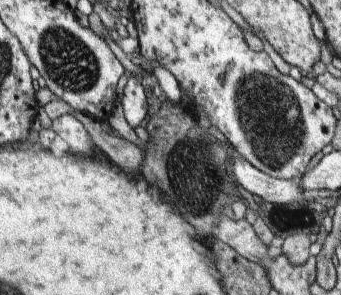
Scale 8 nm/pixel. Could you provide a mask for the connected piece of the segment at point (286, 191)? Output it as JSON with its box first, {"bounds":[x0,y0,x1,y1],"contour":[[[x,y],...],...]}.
{"bounds":[232,154,304,204],"contour":[[[232,154],[232,170],[238,176],[238,182],[252,194],[262,196],[266,202],[290,204],[304,202],[304,190],[298,179],[278,179],[258,170],[239,156]]]}

